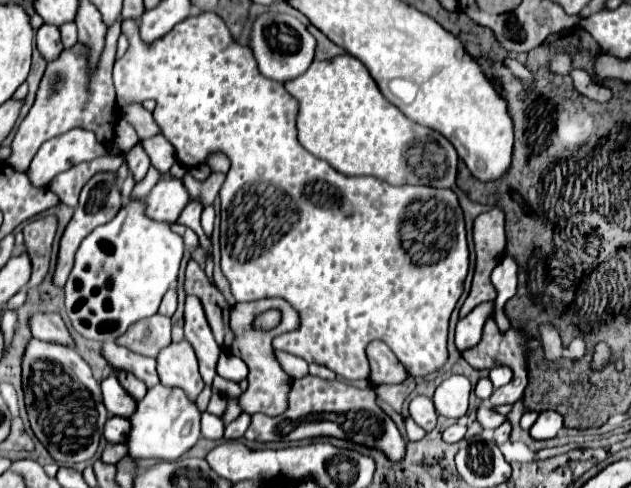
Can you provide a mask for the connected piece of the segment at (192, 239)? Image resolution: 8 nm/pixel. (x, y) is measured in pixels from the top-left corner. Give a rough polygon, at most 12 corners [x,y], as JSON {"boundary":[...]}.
{"boundary":[[173,223],[173,231],[185,239],[189,249],[199,245],[197,235],[179,223]]}

